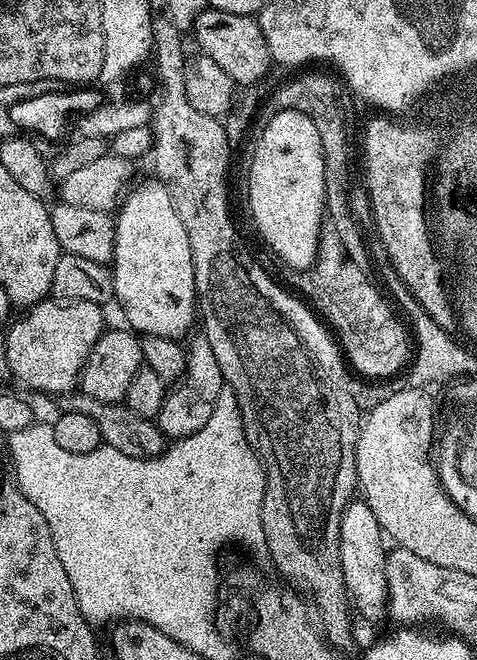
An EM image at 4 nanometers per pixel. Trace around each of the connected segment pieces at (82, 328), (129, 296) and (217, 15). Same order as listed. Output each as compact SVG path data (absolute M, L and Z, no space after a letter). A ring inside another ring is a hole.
M45 298L20 314L20 317L17 315L7 325L8 333L3 333L2 336L6 342L6 362L10 362L11 379L25 384L28 388L33 388L36 392L61 394L73 391L80 383L80 372L84 369L84 363L94 342L98 342L100 335L106 331L104 311L105 309L101 305L94 302Z
M155 178L138 184L125 195L114 216L116 233L110 265L114 300L120 303L133 333L180 340L198 320L190 238L186 238L186 226L182 226L164 185Z
M205 7L204 11L196 15L190 32L196 35L196 44L200 47L197 49L203 55L214 58L214 62L218 62L218 66L230 74L237 86L258 83L267 74L268 67L273 67L272 55L255 15L230 14L217 8Z

